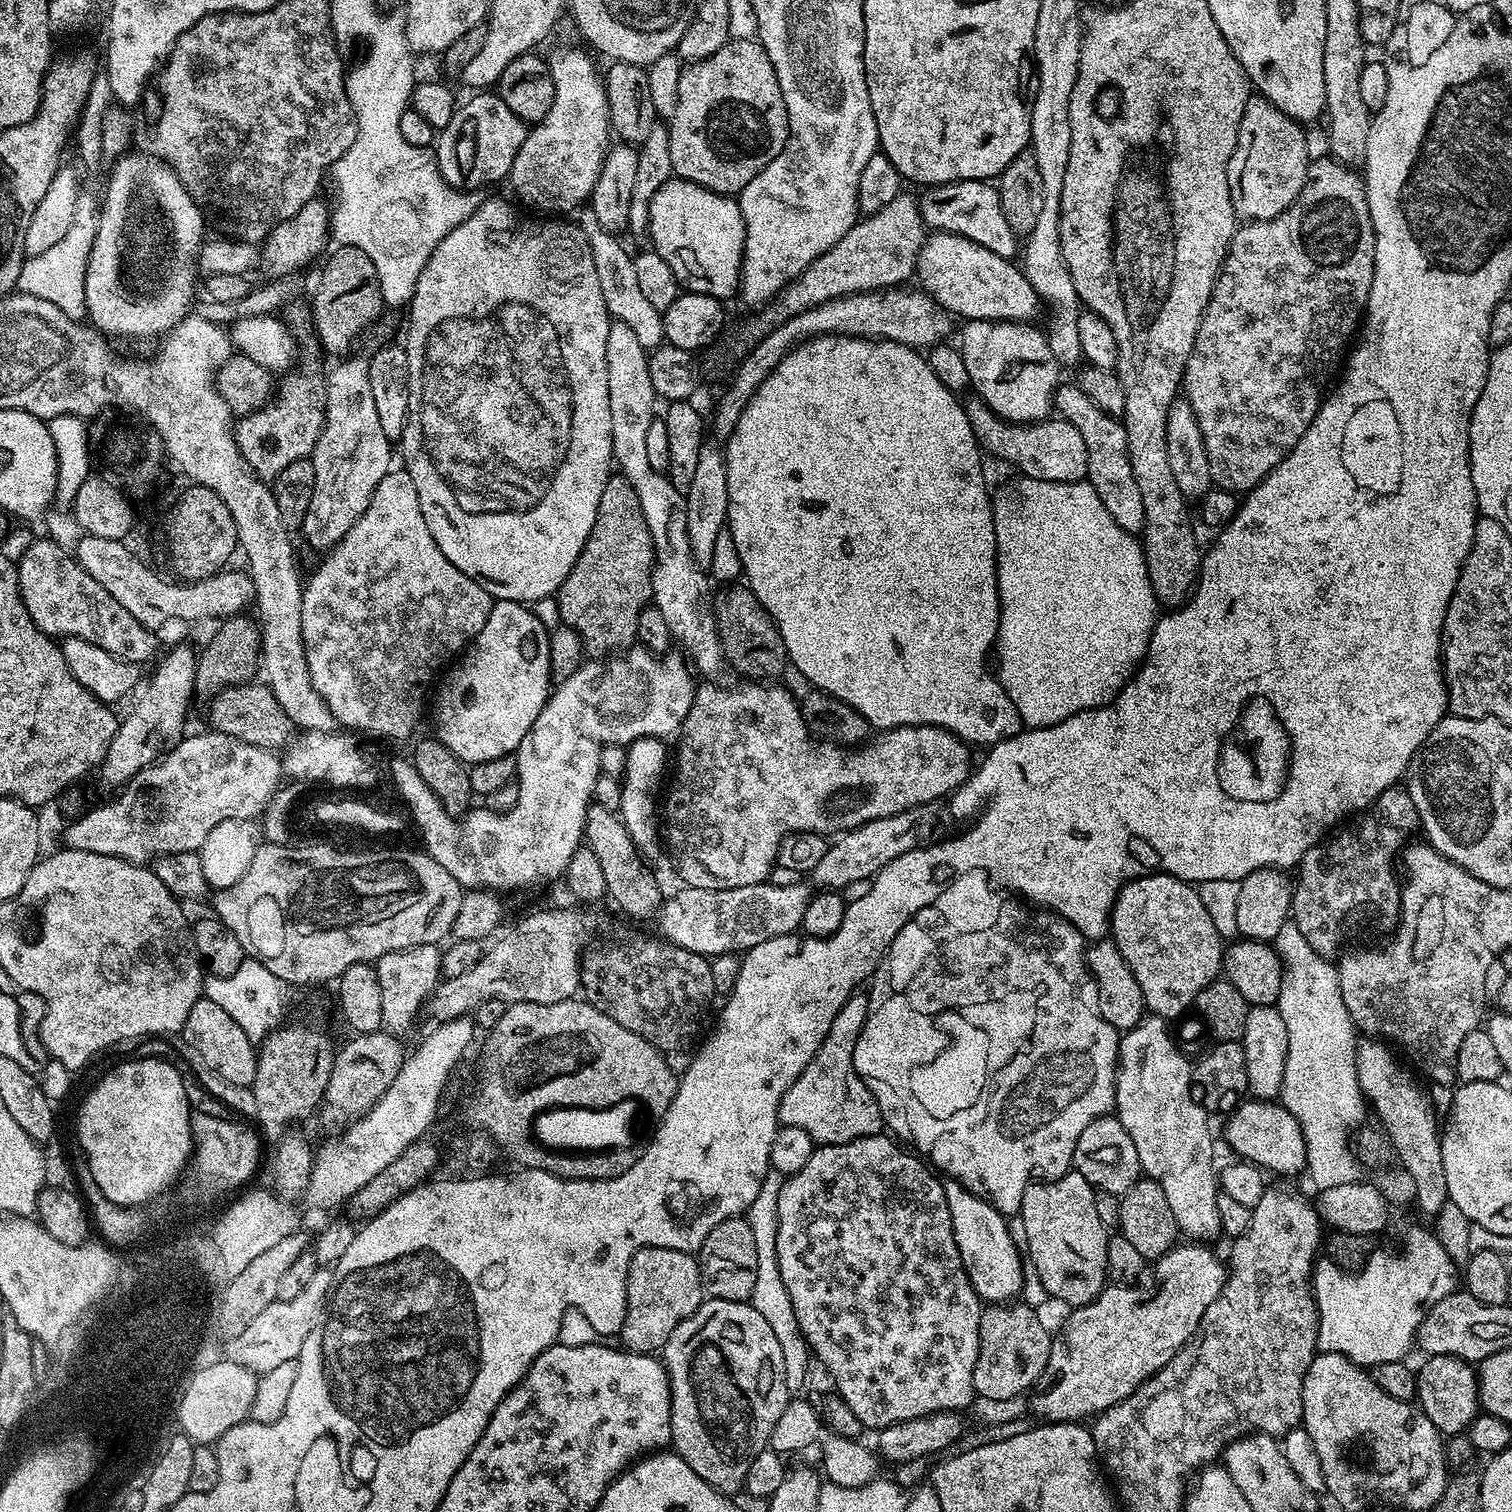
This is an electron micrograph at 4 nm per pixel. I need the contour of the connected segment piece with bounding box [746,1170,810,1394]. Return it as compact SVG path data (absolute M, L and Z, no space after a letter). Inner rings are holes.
M768 1171L766 1178L762 1182L762 1187L754 1197L754 1202L750 1202L746 1213L746 1219L750 1230L754 1234L754 1246L758 1249L758 1279L754 1281L754 1290L750 1303L766 1322L770 1322L770 1330L774 1330L774 1338L778 1338L778 1346L782 1346L782 1362L786 1370L786 1386L789 1393L796 1394L804 1384L804 1375L808 1372L808 1356L810 1360L810 1349L808 1343L804 1340L804 1335L800 1332L798 1318L794 1318L794 1306L790 1302L790 1294L786 1294L786 1286L782 1282L782 1274L778 1268L778 1258L776 1257L776 1243L778 1242L778 1194L782 1194L782 1186L786 1177L780 1172Z

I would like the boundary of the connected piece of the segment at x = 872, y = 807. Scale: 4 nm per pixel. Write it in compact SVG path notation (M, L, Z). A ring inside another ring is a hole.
M704 682L696 689L696 697L690 706L690 714L686 714L684 725L679 730L674 748L674 768L672 789L668 792L668 801L662 804L662 824L666 829L666 848L672 851L670 857L679 879L687 887L701 888L725 892L735 890L738 886L754 886L765 883L771 877L772 870L777 866L776 855L782 838L795 832L819 832L821 834L843 834L851 828L862 826L871 820L893 816L919 804L931 804L939 801L939 796L947 797L968 781L974 768L974 760L968 757L969 745L959 740L952 732L945 728L934 726L902 726L881 731L876 741L865 743L863 746L837 746L831 742L817 742L809 732L804 715L800 713L800 700L792 697L784 688L779 688L776 682L740 682L733 688L719 688L716 682Z

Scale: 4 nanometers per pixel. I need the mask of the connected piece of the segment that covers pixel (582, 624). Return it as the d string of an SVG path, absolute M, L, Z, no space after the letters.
M609 475L606 490L602 490L602 498L598 501L598 514L590 538L586 538L586 546L582 546L582 554L578 554L578 562L574 562L574 570L566 574L554 597L560 611L559 619L576 629L589 657L607 657L635 641L632 639L638 636L642 610L649 607L652 599L652 566L655 563L654 542L638 494L634 494L624 476Z

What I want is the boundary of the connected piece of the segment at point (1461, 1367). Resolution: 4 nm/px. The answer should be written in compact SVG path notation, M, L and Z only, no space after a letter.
M1429 1356L1423 1362L1425 1364L1416 1372L1416 1400L1420 1411L1430 1418L1430 1422L1434 1422L1436 1429L1445 1437L1467 1433L1468 1427L1481 1411L1477 1369L1469 1361L1460 1360L1457 1356Z

